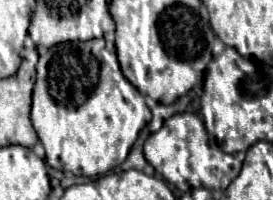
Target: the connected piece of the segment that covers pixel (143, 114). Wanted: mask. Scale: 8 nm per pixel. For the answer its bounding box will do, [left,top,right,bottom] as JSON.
[32,38,152,178]

